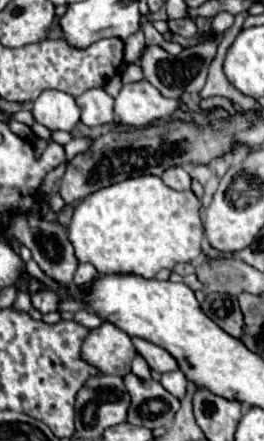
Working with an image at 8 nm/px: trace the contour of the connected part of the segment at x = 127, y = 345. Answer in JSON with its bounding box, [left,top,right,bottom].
[82,322,136,374]

